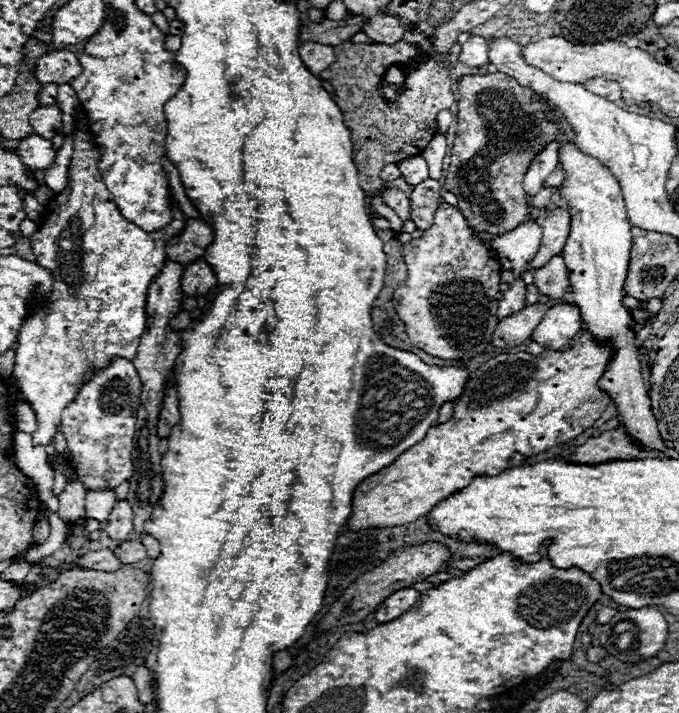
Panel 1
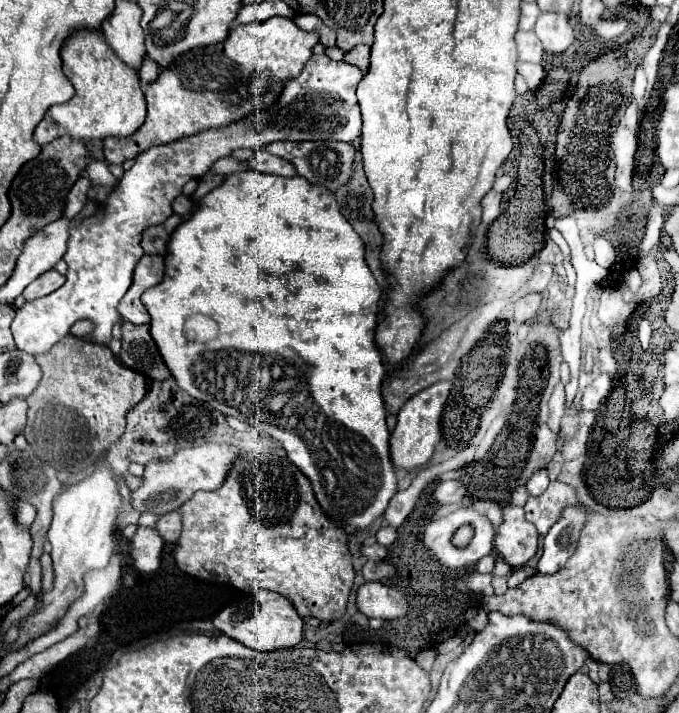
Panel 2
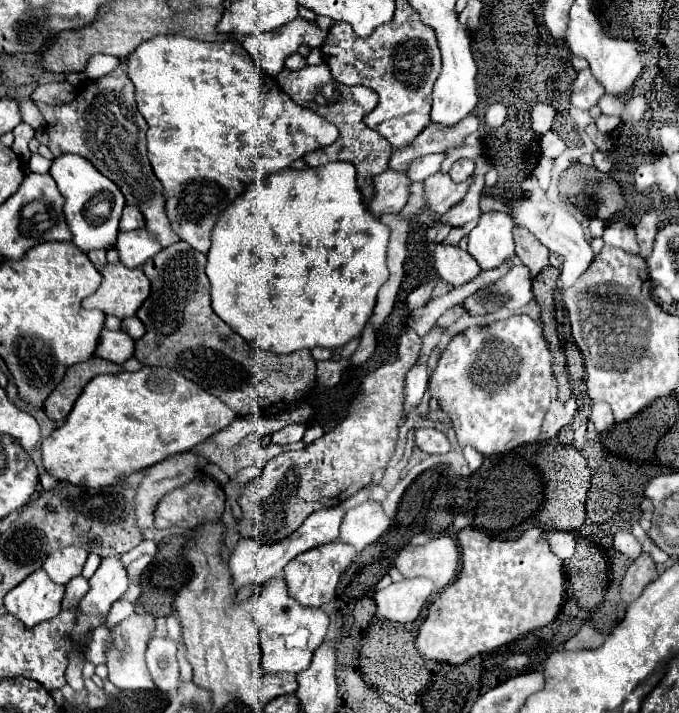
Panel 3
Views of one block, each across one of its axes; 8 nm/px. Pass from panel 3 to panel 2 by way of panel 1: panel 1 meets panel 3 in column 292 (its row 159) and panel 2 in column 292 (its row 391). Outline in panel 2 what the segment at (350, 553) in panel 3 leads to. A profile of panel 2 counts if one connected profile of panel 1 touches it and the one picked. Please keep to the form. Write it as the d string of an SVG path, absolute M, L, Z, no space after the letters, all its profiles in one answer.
M270 590L244 596L240 602L226 606L222 612L216 614L214 626L236 642L246 644L248 648L254 648L258 652L294 648L302 640L304 632L304 622L294 610L294 604L286 596L280 596Z

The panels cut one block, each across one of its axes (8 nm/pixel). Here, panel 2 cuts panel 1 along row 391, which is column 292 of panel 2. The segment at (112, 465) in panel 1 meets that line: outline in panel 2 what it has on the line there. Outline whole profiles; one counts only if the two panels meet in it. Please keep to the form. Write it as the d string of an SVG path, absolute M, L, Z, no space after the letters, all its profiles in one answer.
M326 54L312 56L302 74L288 80L286 88L280 96L280 100L264 110L260 116L252 114L248 118L242 118L240 122L232 122L230 126L206 130L202 134L196 134L192 138L182 138L170 144L154 146L142 152L136 158L136 164L124 172L118 186L112 190L104 206L86 220L72 220L70 226L70 240L68 240L68 252L64 254L64 260L68 264L66 284L60 286L56 292L26 302L22 308L16 310L16 318L12 322L12 334L16 348L22 352L28 352L32 356L38 356L42 352L48 352L56 342L60 342L78 320L90 320L94 322L94 330L90 332L90 338L98 344L108 344L112 340L112 328L120 320L120 314L116 310L122 296L128 292L132 284L132 270L136 262L142 258L142 246L140 246L140 234L144 228L164 222L172 214L172 200L182 192L182 186L192 178L202 178L210 166L228 156L236 148L250 148L258 150L264 148L270 142L276 140L290 140L290 142L304 142L304 140L342 140L342 142L356 142L360 140L360 128L362 128L362 114L356 100L356 86L362 80L362 72L356 66L350 66L348 62L334 62Z

